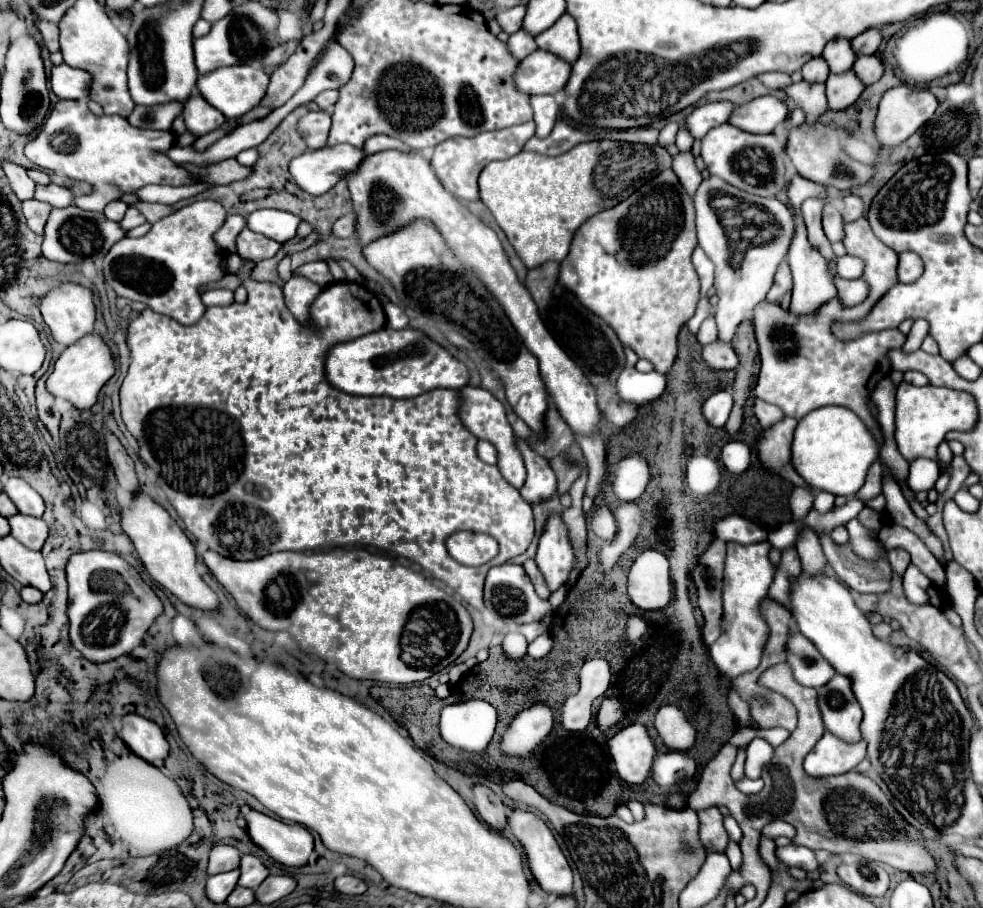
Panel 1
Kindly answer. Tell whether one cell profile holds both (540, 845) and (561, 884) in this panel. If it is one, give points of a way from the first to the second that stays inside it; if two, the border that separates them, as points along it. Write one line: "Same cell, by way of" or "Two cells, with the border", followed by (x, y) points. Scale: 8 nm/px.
Same cell, by way of (543, 868)

